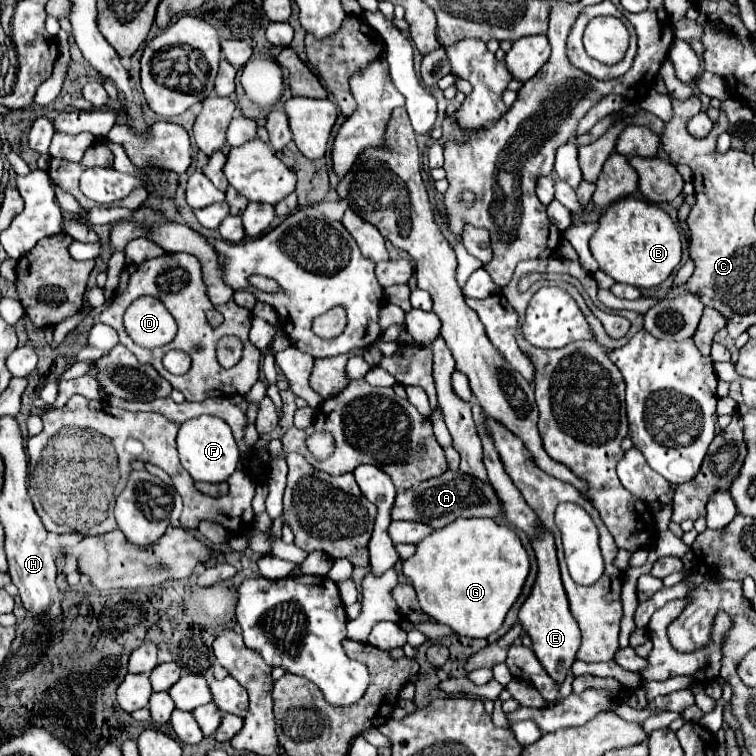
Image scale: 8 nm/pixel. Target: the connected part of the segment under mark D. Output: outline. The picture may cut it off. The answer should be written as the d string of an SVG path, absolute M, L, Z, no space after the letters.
M140 296L124 314L126 332L138 346L160 348L176 336L176 322L158 298Z

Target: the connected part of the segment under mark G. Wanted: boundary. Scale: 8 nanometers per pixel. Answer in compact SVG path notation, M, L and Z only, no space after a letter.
M468 518L424 538L416 554L404 560L402 572L414 586L420 608L428 616L448 624L460 636L486 638L502 626L506 612L520 596L530 572L530 560L512 528L492 518Z

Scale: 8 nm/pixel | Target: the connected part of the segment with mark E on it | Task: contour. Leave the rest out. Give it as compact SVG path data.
M544 530L542 538L532 540L532 546L534 546L536 560L538 560L538 576L536 576L532 594L520 608L518 618L532 640L532 650L536 654L536 658L540 660L544 670L550 674L550 678L554 678L554 682L562 684L576 660L576 652L580 646L580 630L578 630L578 624L574 622L574 616L570 614L570 608L568 608L568 598L566 598L564 586L560 580L552 532Z

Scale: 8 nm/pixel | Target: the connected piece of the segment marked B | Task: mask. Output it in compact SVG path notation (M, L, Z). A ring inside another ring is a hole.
M628 196L608 206L598 222L600 226L590 240L590 248L600 264L600 270L616 282L636 288L652 288L662 284L680 264L682 242L678 228L672 218L658 208L658 204Z

